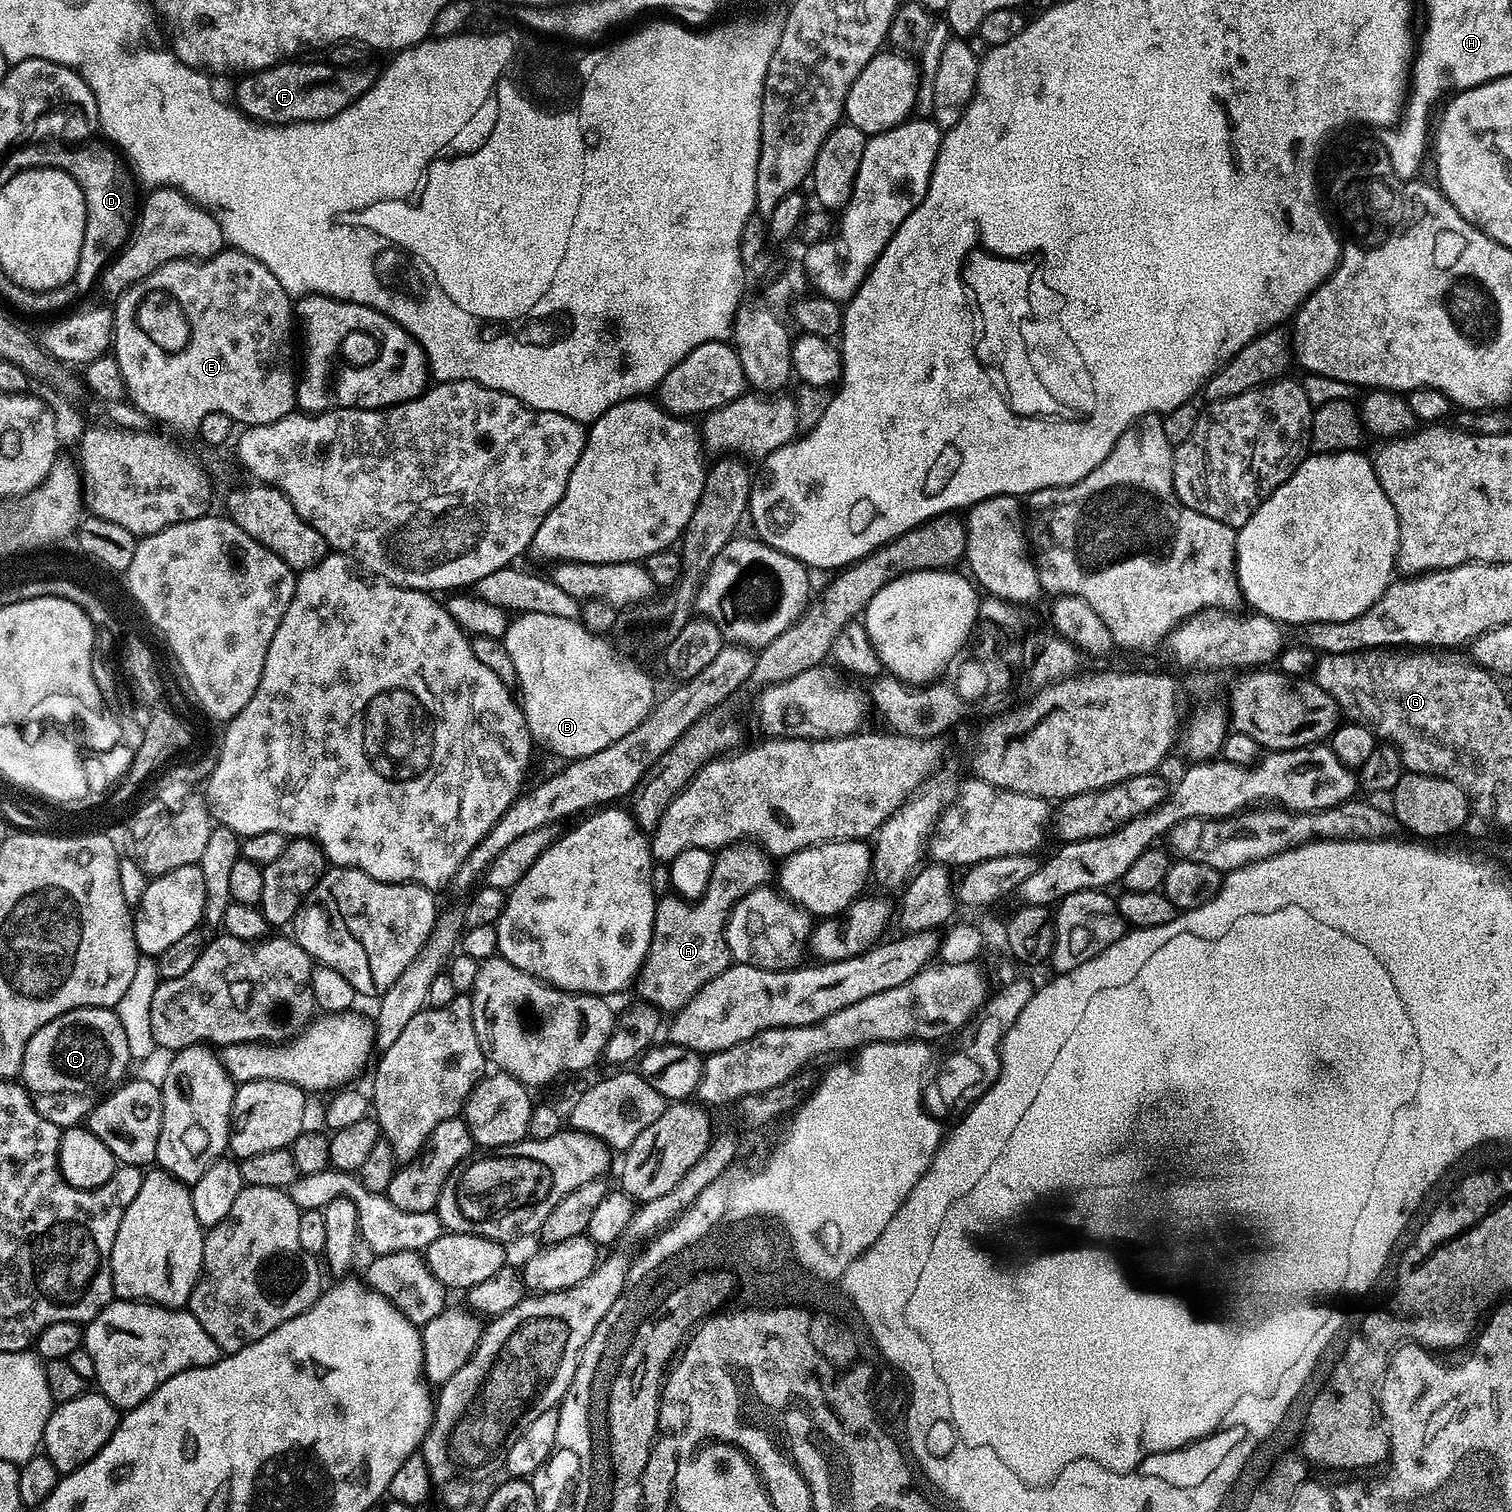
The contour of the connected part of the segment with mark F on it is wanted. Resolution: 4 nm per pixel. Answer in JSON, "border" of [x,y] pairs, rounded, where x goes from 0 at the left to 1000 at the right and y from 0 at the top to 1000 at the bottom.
{"border":[[[198,41],[182,42],[181,45],[162,50],[159,52],[161,54],[156,58],[155,71],[158,71],[162,77],[171,79],[173,82],[196,82],[206,79],[215,79],[221,78],[221,75],[229,73],[229,70],[239,65],[239,62],[242,62],[247,55],[247,48],[241,45],[241,44],[220,44],[217,41],[214,41],[214,42],[196,42]]]}

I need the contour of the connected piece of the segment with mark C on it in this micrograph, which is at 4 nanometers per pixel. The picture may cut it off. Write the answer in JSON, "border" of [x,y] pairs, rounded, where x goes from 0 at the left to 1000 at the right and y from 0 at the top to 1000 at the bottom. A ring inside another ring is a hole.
{"border":[[[50,667],[46,668],[44,671],[41,671],[38,673],[36,673],[33,676],[30,676],[27,679],[21,687],[17,689],[17,693],[15,697],[15,702],[13,703],[13,711],[13,714],[15,715],[17,720],[19,723],[26,724],[30,722],[30,724],[38,724],[39,722],[49,722],[51,724],[58,723],[58,720],[61,720],[63,717],[66,717],[68,714],[77,714],[79,715],[79,711],[82,709],[82,706],[86,703],[86,699],[85,698],[85,692],[83,692],[83,684],[81,682],[81,676],[78,676],[78,671],[77,669],[73,667]]]}

